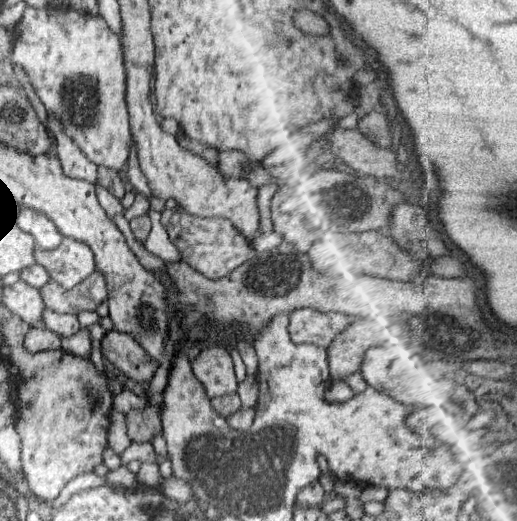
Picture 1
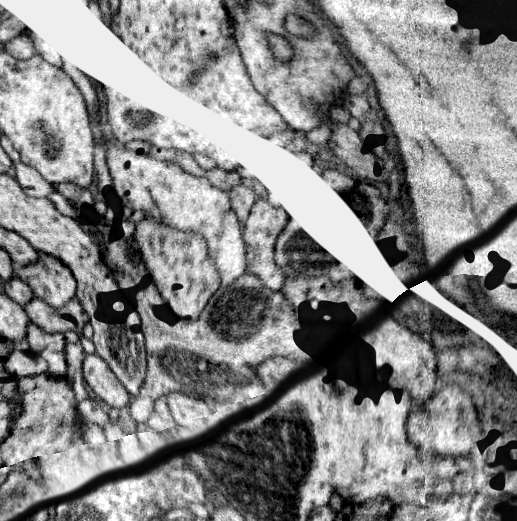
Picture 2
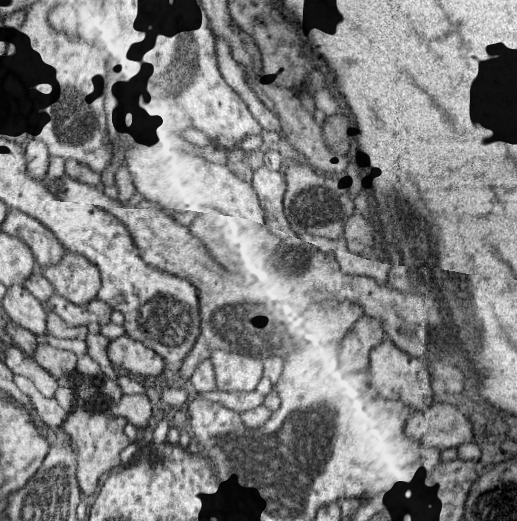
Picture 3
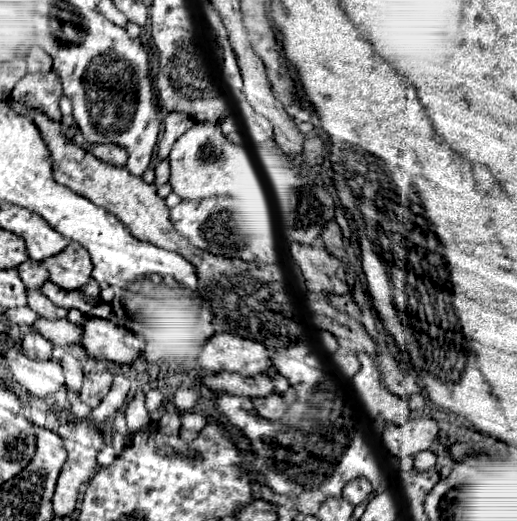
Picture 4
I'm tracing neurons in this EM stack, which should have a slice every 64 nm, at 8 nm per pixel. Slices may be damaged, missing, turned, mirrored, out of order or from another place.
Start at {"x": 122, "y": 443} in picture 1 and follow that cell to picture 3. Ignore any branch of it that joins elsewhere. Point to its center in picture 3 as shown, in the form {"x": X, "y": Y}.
{"x": 137, "y": 409}

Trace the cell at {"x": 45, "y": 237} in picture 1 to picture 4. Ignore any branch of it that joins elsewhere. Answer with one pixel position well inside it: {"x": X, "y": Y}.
{"x": 44, "y": 243}

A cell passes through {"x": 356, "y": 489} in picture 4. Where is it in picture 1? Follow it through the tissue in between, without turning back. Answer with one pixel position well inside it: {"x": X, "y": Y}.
{"x": 313, "y": 495}

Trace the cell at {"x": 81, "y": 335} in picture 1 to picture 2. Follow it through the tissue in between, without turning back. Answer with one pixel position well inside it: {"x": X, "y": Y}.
{"x": 57, "y": 364}

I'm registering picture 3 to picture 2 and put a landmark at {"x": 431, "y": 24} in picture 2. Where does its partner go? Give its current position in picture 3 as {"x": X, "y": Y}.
{"x": 409, "y": 11}

